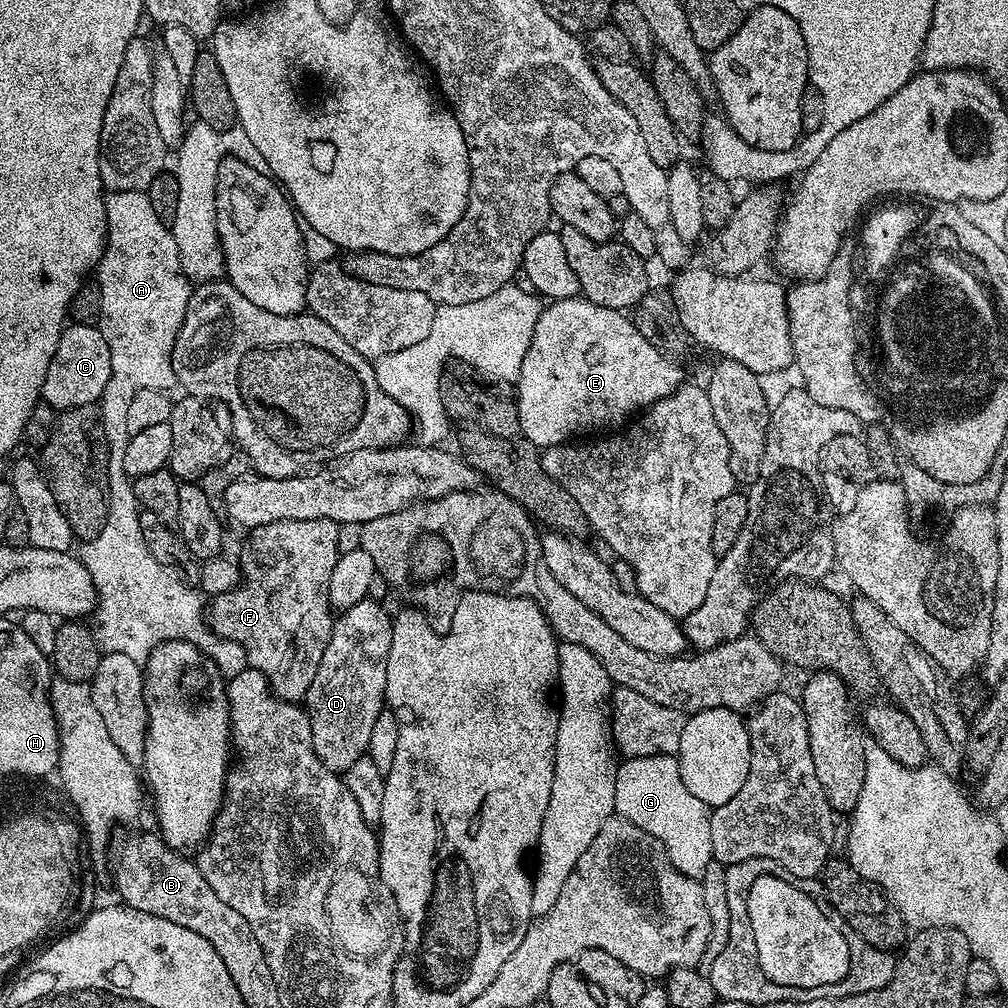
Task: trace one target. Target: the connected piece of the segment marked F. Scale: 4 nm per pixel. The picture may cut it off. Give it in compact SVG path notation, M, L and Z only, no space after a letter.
M306 518L270 522L251 529L247 533L248 553L243 560L246 575L240 587L211 597L206 608L206 623L212 627L214 634L241 644L246 650L249 668L257 668L267 676L272 692L283 700L303 701L310 690L310 682L314 682L314 674L318 674L318 662L322 662L322 654L330 642L334 609L328 591L334 562L340 556L339 528L340 525L333 520Z

